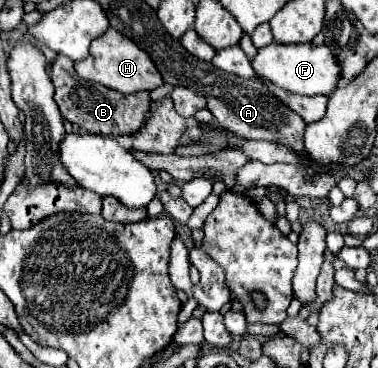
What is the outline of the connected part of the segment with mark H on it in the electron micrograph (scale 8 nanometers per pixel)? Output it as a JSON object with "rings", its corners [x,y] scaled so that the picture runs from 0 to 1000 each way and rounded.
{"rings":[[[283,79],[272,101],[257,101],[241,117],[241,144],[230,160],[198,171],[198,193],[214,215],[267,226],[288,242],[304,242],[315,253],[357,253],[357,247],[399,247],[431,231],[431,209],[394,160],[394,149],[352,122],[331,95],[310,90],[304,79]]]}

